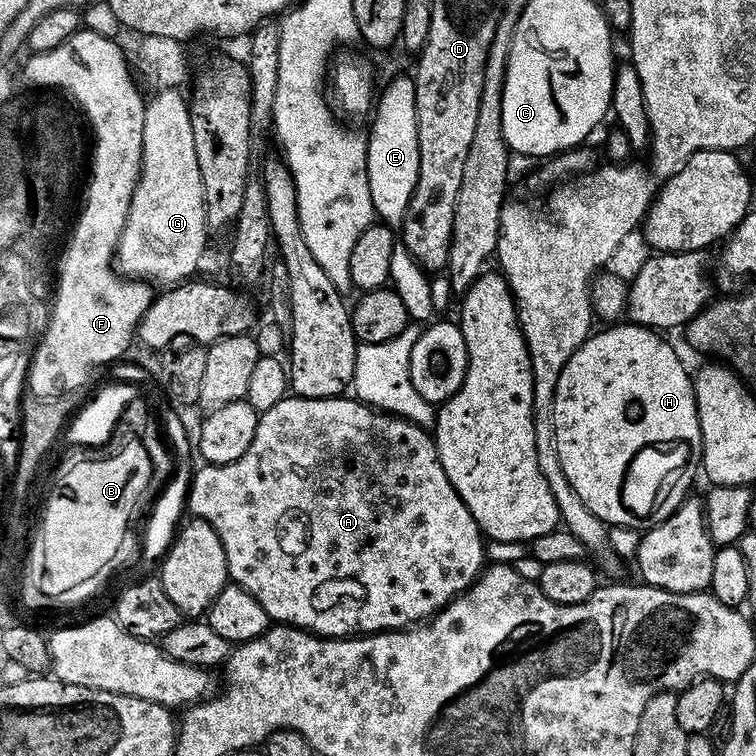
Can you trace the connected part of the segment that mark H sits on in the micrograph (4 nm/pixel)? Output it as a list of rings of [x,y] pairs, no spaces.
[[[617,322],[611,326],[601,327],[602,330],[593,331],[588,339],[574,350],[570,362],[562,370],[562,378],[558,378],[558,390],[554,394],[554,434],[556,435],[556,449],[558,450],[558,462],[562,462],[562,474],[566,474],[567,480],[572,483],[574,490],[578,490],[578,498],[586,504],[588,510],[592,511],[598,519],[604,521],[608,526],[617,524],[620,528],[640,528],[647,530],[655,524],[661,524],[671,512],[686,498],[685,493],[672,492],[669,496],[663,496],[660,491],[664,483],[671,478],[675,472],[680,472],[692,460],[692,455],[697,455],[698,450],[703,449],[702,430],[698,418],[698,406],[696,405],[696,386],[693,377],[688,376],[680,356],[663,340],[659,331],[643,328],[641,324],[631,322]]]

